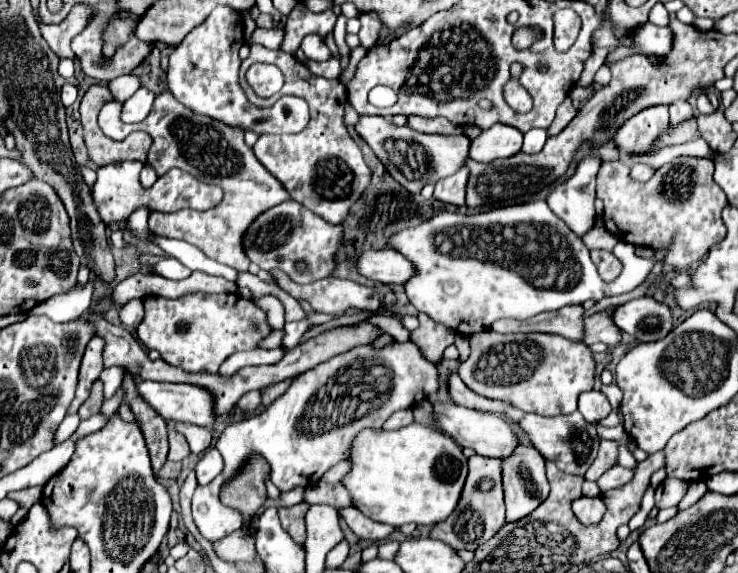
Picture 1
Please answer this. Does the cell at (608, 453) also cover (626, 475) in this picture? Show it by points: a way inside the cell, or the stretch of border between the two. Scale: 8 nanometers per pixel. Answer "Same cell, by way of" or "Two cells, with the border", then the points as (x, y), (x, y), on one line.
Two cells, with the border (597, 482), (597, 480), (603, 474), (606, 474), (606, 471), (608, 471), (608, 469), (611, 469), (612, 467), (615, 467), (618, 464)

